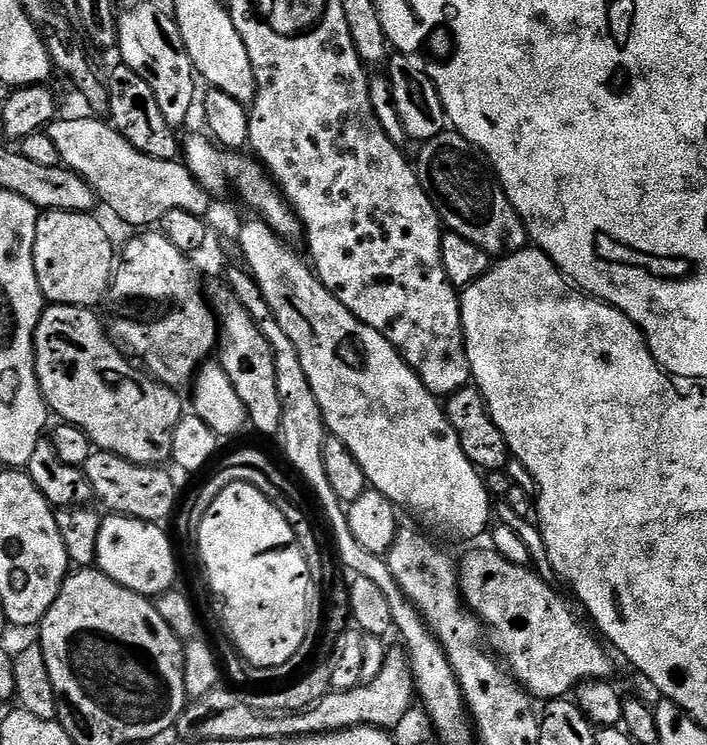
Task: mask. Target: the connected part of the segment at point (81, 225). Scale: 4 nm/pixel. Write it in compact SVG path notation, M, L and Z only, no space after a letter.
M45 211L36 227L34 238L34 274L38 274L38 286L49 305L69 304L79 308L92 308L103 301L112 283L114 252L108 232L95 220L95 215L87 212Z

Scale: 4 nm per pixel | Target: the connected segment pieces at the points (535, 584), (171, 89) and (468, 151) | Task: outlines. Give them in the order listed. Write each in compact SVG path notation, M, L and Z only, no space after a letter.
M485 546L466 553L464 561L459 561L458 571L460 595L465 605L479 616L490 637L491 647L503 657L508 671L529 696L540 702L559 700L567 697L586 680L613 679L616 664L608 657L609 649L593 635L587 623L584 625L572 613L571 606L552 589L553 585L543 580L531 567L514 566L514 562L506 562L506 558L502 558L502 554L498 554L495 548Z
M142 2L125 13L123 11L119 15L119 42L116 50L120 52L121 63L149 83L167 124L171 128L181 129L195 98L197 101L198 92L196 96L195 68L190 62L189 52L175 19L171 15L163 16L152 2Z
M445 130L434 138L423 141L419 148L420 153L417 154L416 160L414 156L416 176L420 180L422 190L436 207L436 212L447 231L462 234L462 238L474 242L474 246L482 246L482 250L486 250L492 258L500 258L529 247L530 237L522 218L514 210L510 198L506 198L504 188L496 179L488 161L474 145L466 142L466 138L462 138L454 130Z

